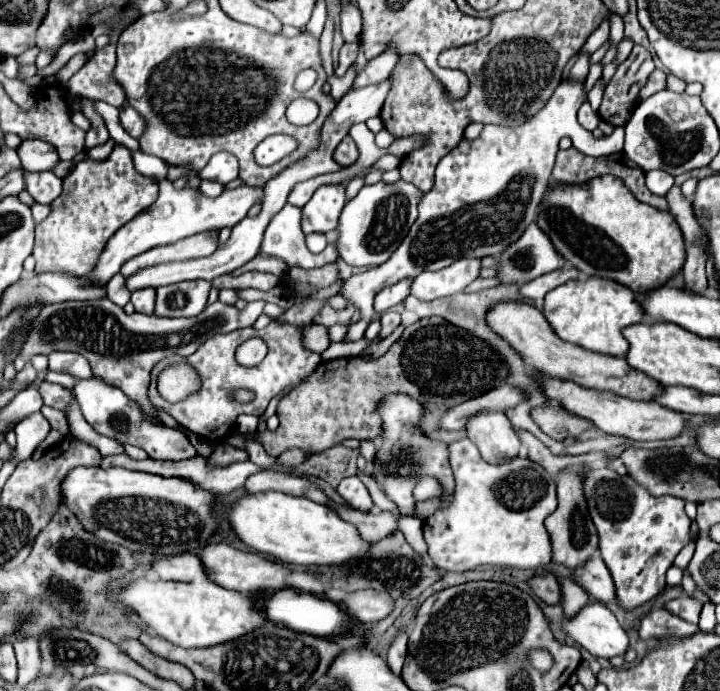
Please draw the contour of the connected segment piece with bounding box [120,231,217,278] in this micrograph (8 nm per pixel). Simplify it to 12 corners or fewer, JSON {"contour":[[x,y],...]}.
{"contour":[[215,231],[153,247],[123,263],[127,278],[143,267],[207,257],[217,249]]}

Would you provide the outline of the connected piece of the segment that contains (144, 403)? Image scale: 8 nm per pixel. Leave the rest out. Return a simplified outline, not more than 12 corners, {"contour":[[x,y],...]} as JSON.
{"contour":[[111,301],[45,305],[21,357],[77,351],[155,417],[157,361],[251,327],[213,303],[195,317],[123,313]]}

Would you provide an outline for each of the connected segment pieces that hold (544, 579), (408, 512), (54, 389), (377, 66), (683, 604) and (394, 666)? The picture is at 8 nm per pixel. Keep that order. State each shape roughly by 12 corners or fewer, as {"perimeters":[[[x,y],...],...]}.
{"perimeters":[[[535,575],[529,585],[549,605],[561,603],[561,583]],[[391,393],[375,409],[379,451],[367,465],[405,517],[413,487],[435,477],[443,501],[455,479],[447,443],[429,439],[423,403]],[[39,383],[45,405],[65,411],[71,393],[61,385]],[[395,51],[371,59],[353,87],[385,81],[397,63]],[[687,595],[665,603],[665,609],[697,623],[701,605]],[[399,633],[387,651],[387,667],[401,675],[407,633]]]}

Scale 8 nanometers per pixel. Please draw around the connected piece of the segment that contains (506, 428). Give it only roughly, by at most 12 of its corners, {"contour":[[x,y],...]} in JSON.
{"contour":[[477,413],[467,437],[491,465],[519,455],[503,413]]}

